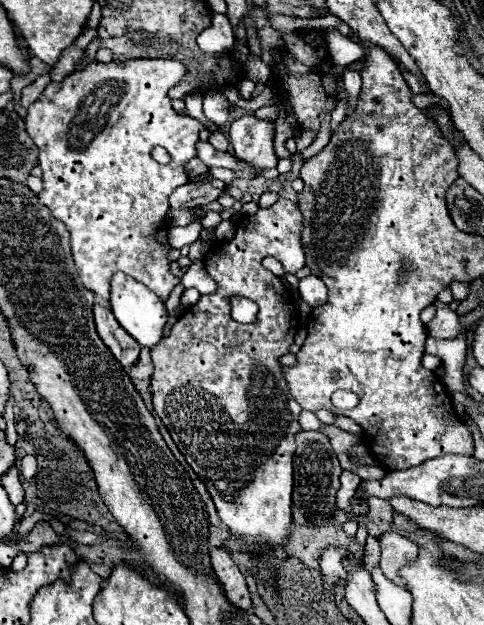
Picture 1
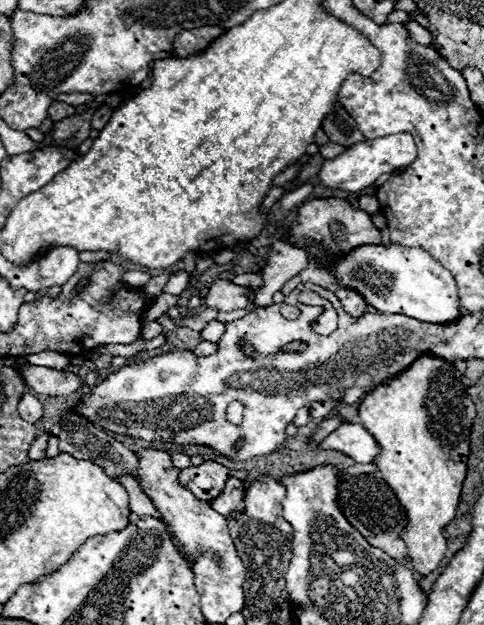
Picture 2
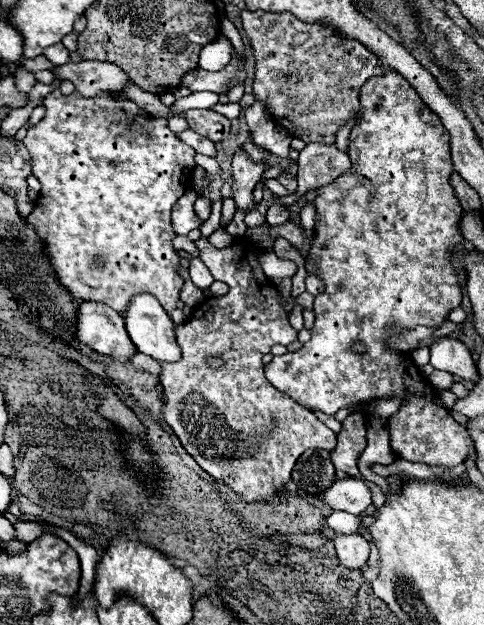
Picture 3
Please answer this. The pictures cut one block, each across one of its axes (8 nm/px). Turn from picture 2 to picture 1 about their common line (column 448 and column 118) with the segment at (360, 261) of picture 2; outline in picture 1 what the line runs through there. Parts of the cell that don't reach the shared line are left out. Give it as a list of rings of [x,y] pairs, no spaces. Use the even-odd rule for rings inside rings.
[[[118,272],[112,278],[110,304],[112,304],[112,312],[114,312],[116,320],[120,322],[120,326],[124,330],[128,330],[128,334],[132,334],[132,338],[136,338],[136,342],[140,342],[140,346],[154,348],[156,344],[160,344],[164,326],[168,322],[168,310],[166,310],[164,302],[156,294],[152,294],[152,290],[148,290],[144,284],[136,282],[134,278],[126,276],[124,272]]]

